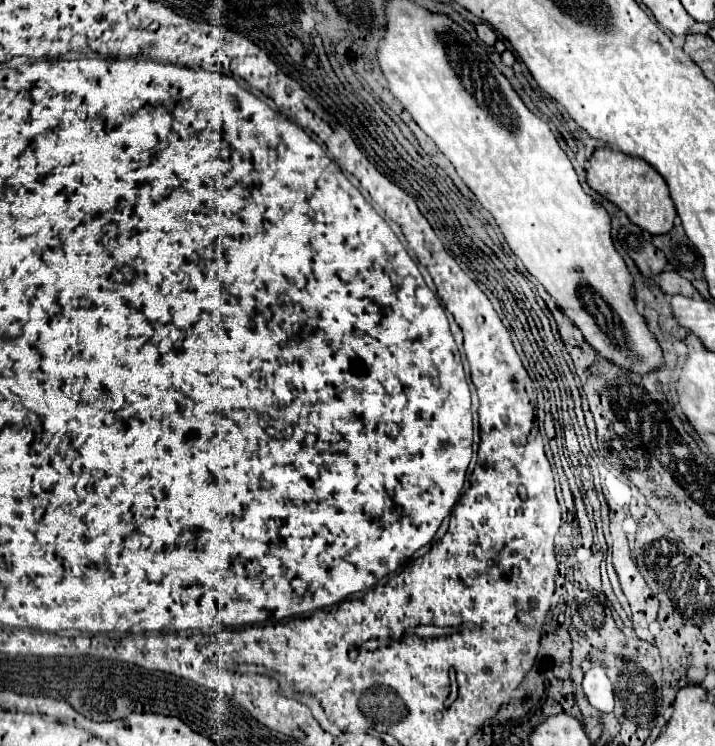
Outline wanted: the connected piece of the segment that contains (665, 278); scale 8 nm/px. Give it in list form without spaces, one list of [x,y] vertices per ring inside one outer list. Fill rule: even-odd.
[[[663,270],[659,274],[659,288],[665,294],[681,294],[681,296],[695,296],[695,288],[689,284],[689,280],[685,280],[683,276],[679,276],[673,270]]]

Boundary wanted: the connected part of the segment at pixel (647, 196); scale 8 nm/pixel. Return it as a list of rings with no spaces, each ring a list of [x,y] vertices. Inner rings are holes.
[[[597,148],[589,158],[587,184],[597,190],[601,196],[617,204],[633,224],[649,234],[667,234],[673,228],[677,216],[675,206],[669,196],[669,188],[661,174],[657,174],[647,162],[631,158],[619,150]]]

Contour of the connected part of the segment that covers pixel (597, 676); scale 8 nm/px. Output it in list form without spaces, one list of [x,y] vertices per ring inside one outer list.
[[[591,668],[583,678],[583,692],[593,708],[599,712],[613,712],[613,686],[603,668]]]

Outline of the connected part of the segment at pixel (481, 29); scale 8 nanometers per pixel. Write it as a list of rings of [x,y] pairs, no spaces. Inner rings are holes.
[[[479,22],[479,24],[475,24],[475,30],[477,30],[479,40],[483,40],[483,42],[485,42],[485,44],[489,44],[489,46],[493,46],[493,44],[495,44],[497,34],[495,34],[495,30],[493,30],[489,24]]]

